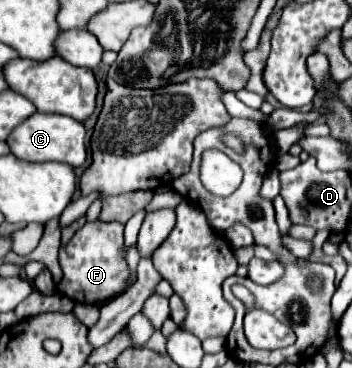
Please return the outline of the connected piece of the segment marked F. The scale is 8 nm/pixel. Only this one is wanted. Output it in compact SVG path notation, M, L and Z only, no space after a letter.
M86 222L74 232L68 244L60 246L58 260L62 268L62 280L58 282L58 292L68 296L72 302L80 304L102 304L128 288L130 268L124 258L124 226L118 222Z

